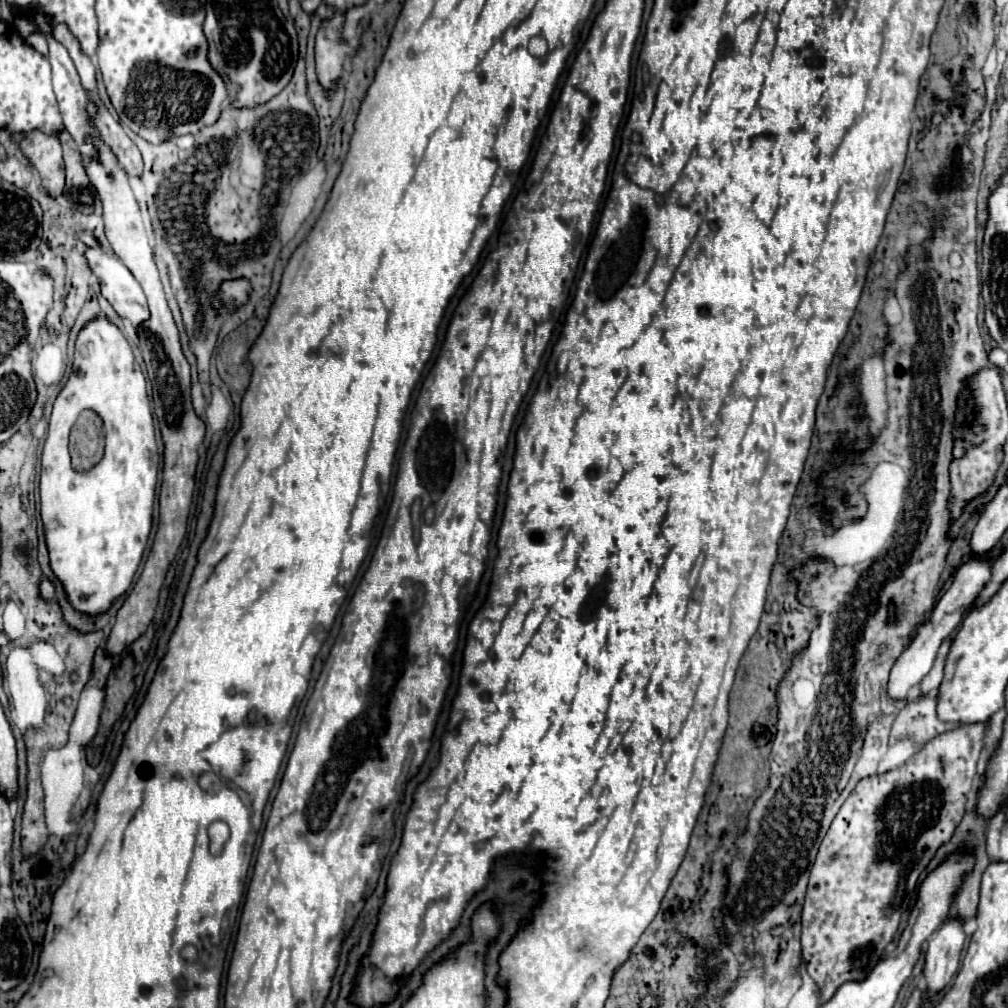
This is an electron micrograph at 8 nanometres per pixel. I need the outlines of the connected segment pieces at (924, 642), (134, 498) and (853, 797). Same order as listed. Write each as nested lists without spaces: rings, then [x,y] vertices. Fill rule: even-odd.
[[[971,558],[969,562],[965,562],[957,568],[949,590],[937,600],[929,620],[925,624],[921,624],[921,628],[917,628],[917,634],[913,636],[909,648],[905,648],[905,652],[901,652],[901,656],[895,660],[891,674],[889,674],[889,682],[887,682],[887,694],[891,700],[905,700],[909,696],[911,688],[917,686],[919,680],[931,670],[937,650],[941,646],[941,640],[945,636],[949,636],[961,624],[969,606],[973,604],[977,594],[983,590],[983,586],[989,582],[989,576],[991,576],[991,564],[987,558]]]
[[[103,314],[89,320],[75,340],[75,362],[71,376],[59,392],[51,420],[49,434],[43,446],[41,458],[41,520],[45,528],[45,540],[49,548],[51,568],[63,582],[71,604],[87,614],[99,614],[109,610],[115,598],[125,594],[131,586],[135,570],[143,558],[143,550],[151,532],[151,514],[155,500],[155,484],[159,470],[159,454],[155,442],[153,414],[145,390],[145,378],[139,364],[133,358],[133,350],[121,330]],[[81,410],[95,410],[105,422],[105,454],[99,464],[85,472],[77,472],[71,466],[69,456],[69,430],[75,424]]]
[[[989,722],[961,724],[955,730],[935,736],[901,768],[861,780],[841,806],[819,846],[803,906],[803,964],[805,972],[819,986],[819,1004],[827,1002],[841,984],[865,980],[885,954],[887,944],[893,942],[903,912],[907,912],[915,900],[919,876],[929,866],[935,852],[951,840],[965,814],[987,730]]]

